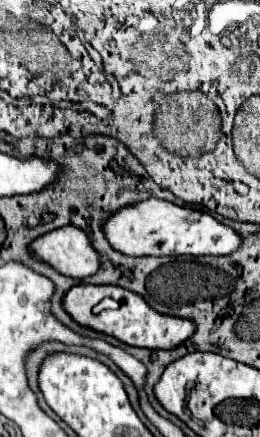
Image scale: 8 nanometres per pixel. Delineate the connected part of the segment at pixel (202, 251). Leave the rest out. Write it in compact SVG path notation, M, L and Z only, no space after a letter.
M145 199L121 207L103 221L103 233L109 245L129 257L141 255L227 255L241 245L241 237L213 219L209 213L179 207L163 199Z

